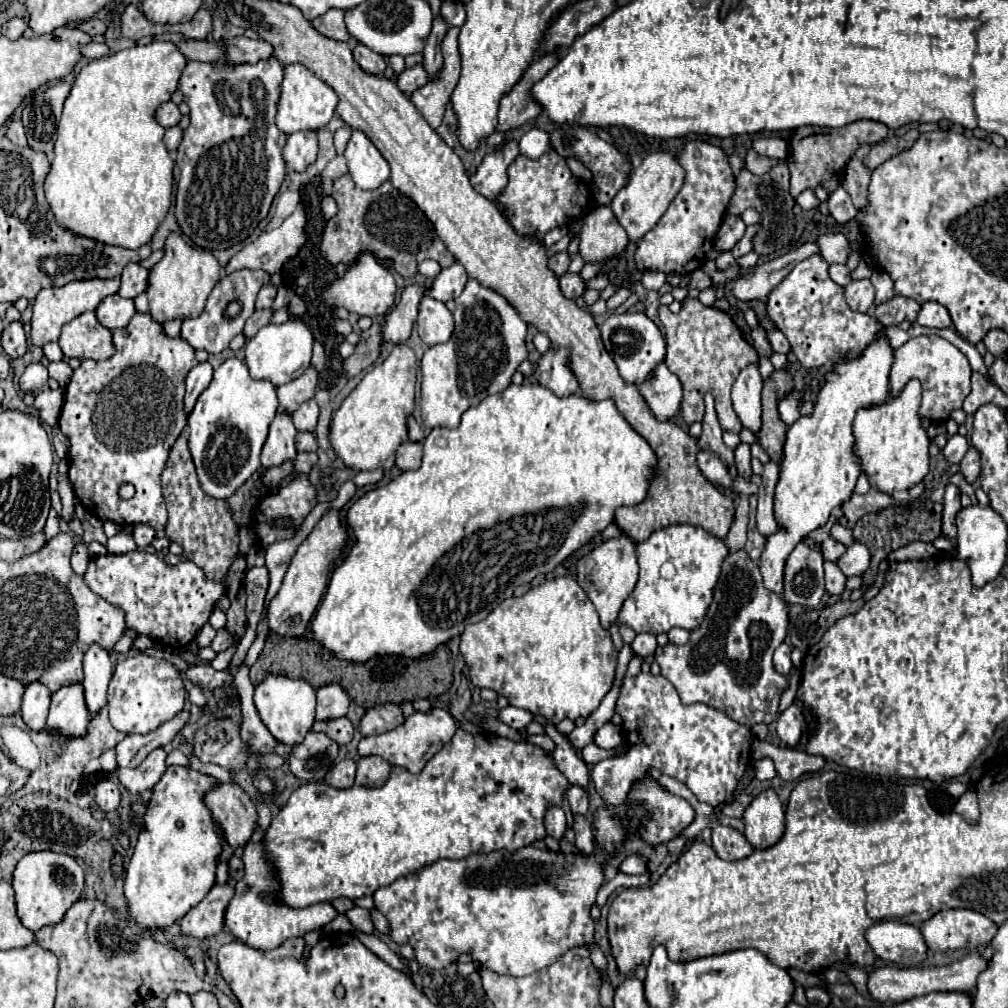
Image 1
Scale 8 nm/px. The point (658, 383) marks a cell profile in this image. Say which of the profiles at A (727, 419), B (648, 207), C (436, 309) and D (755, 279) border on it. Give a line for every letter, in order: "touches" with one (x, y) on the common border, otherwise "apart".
A: touches (678, 379)
B: apart
C: apart
D: apart

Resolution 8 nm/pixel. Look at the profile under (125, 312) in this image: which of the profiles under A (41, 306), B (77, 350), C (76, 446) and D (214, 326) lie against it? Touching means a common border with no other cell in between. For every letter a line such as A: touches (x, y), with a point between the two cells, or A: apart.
A: touches (102, 298)
B: touches (102, 324)
C: touches (127, 323)
D: apart

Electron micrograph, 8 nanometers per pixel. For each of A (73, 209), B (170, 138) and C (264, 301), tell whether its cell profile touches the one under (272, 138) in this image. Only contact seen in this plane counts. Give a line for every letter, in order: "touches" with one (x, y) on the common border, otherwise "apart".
A: touches (180, 75)
B: touches (180, 142)
C: apart

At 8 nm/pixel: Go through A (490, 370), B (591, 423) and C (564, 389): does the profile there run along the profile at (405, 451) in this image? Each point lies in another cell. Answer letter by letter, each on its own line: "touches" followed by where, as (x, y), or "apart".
A: apart
B: touches (420, 462)
C: apart

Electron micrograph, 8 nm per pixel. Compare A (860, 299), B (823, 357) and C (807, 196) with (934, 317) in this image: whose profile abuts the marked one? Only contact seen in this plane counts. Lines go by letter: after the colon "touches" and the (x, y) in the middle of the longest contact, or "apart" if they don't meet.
A: apart
B: touches (932, 328)
C: apart

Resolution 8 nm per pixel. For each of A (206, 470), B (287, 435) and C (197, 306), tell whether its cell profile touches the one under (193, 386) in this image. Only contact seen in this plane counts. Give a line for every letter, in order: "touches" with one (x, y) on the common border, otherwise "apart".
A: touches (201, 392)
B: apart
C: apart

